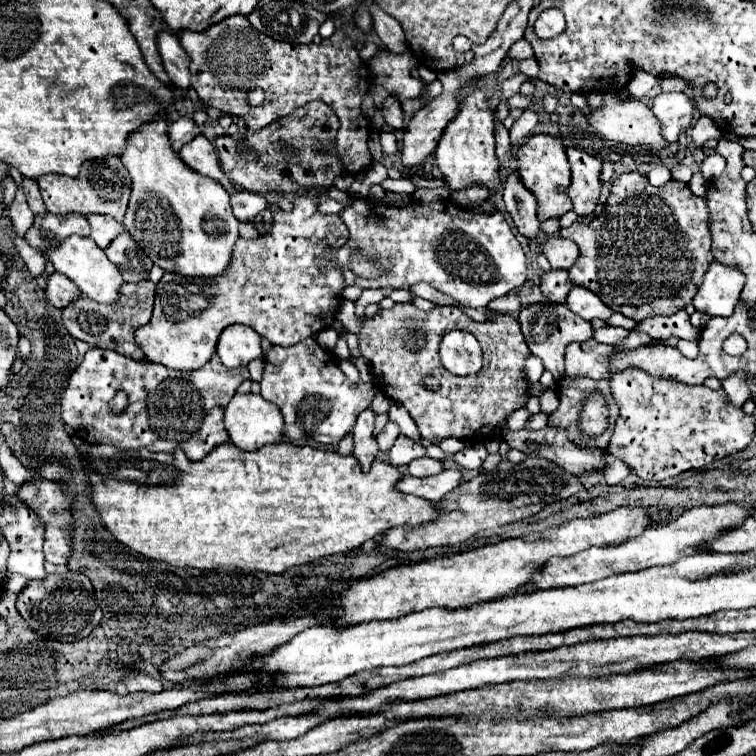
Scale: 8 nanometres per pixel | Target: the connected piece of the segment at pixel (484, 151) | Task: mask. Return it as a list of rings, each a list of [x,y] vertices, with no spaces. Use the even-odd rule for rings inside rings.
[[[472,89],[460,103],[458,115],[448,123],[438,141],[436,163],[452,191],[472,183],[482,183],[490,191],[498,189],[500,163],[494,155],[494,107],[490,107],[490,99],[484,89]]]

